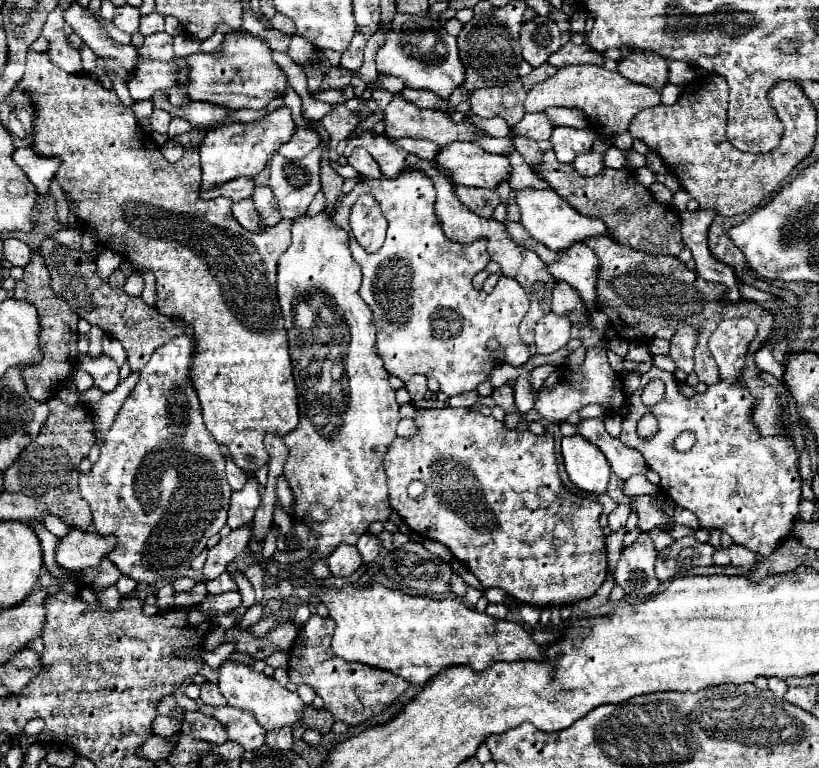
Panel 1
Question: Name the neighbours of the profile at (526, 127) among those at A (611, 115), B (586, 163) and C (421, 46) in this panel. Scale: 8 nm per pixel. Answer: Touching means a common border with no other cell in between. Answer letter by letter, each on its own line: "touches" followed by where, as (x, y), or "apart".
A: touches (535, 112)
B: apart
C: apart

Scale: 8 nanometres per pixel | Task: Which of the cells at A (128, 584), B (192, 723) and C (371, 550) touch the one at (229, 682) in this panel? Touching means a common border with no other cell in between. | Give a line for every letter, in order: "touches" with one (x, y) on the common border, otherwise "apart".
A: apart
B: apart
C: apart

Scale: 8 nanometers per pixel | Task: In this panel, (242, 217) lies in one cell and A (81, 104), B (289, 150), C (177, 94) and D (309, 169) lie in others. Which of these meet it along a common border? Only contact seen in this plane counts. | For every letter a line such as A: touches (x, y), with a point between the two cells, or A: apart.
A: touches (240, 224)
B: apart
C: apart
D: apart

